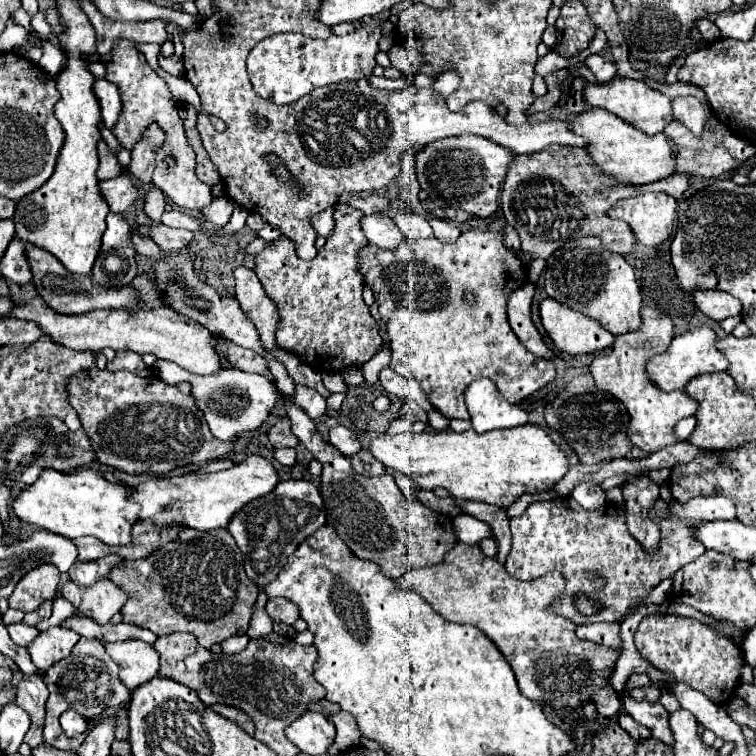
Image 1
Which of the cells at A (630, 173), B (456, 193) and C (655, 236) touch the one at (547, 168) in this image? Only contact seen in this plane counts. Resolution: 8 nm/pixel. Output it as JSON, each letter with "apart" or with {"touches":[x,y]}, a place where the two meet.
{"A":{"touches":[615,175]},"B":{"touches":[503,183]},"C":{"touches":[635,195]}}

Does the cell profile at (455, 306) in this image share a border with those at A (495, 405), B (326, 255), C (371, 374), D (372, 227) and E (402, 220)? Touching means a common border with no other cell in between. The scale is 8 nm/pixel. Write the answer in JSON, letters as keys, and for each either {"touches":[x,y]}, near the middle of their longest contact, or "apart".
{"A":{"touches":[495,386]},"B":{"touches":[359,267]},"C":{"touches":[391,354]},"D":{"touches":[386,249]},"E":{"touches":[420,238]}}

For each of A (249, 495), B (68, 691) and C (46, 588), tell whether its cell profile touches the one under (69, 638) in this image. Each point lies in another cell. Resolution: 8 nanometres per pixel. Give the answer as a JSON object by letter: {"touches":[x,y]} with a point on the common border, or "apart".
{"A":"apart","B":{"touches":[64,658]},"C":"apart"}

